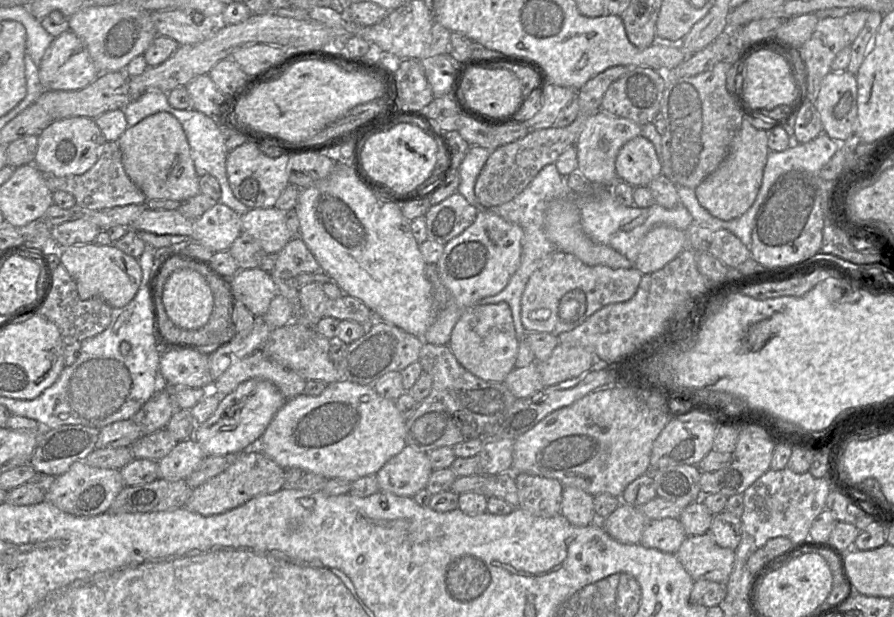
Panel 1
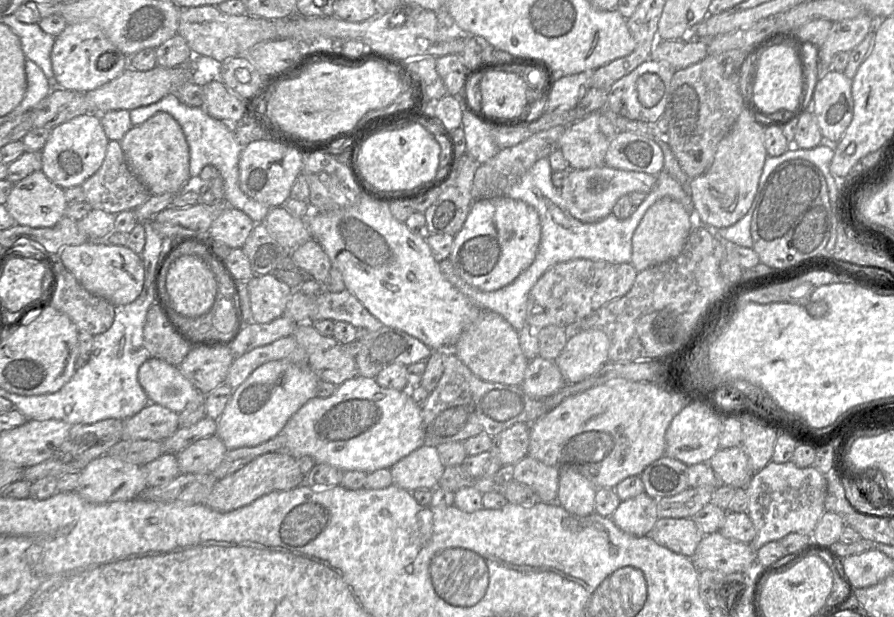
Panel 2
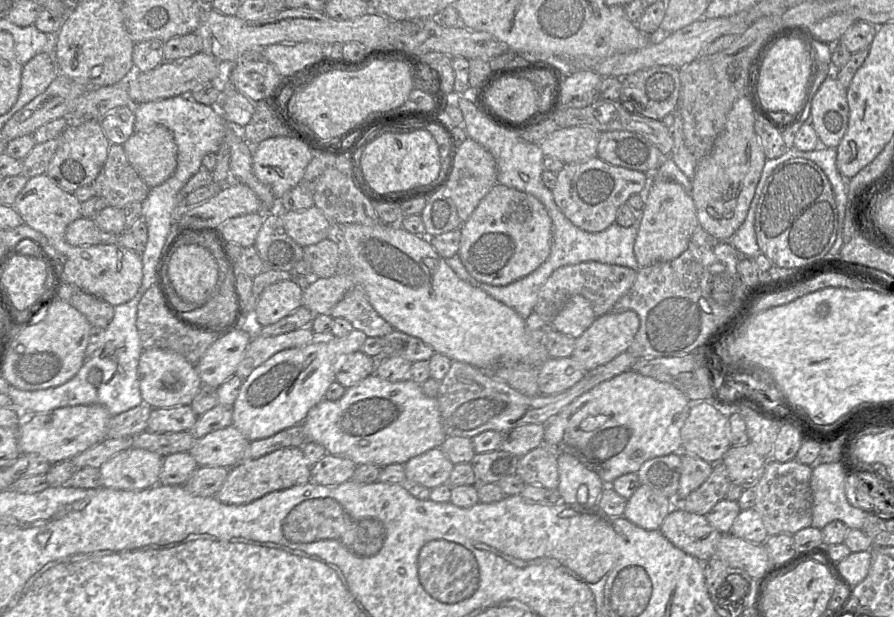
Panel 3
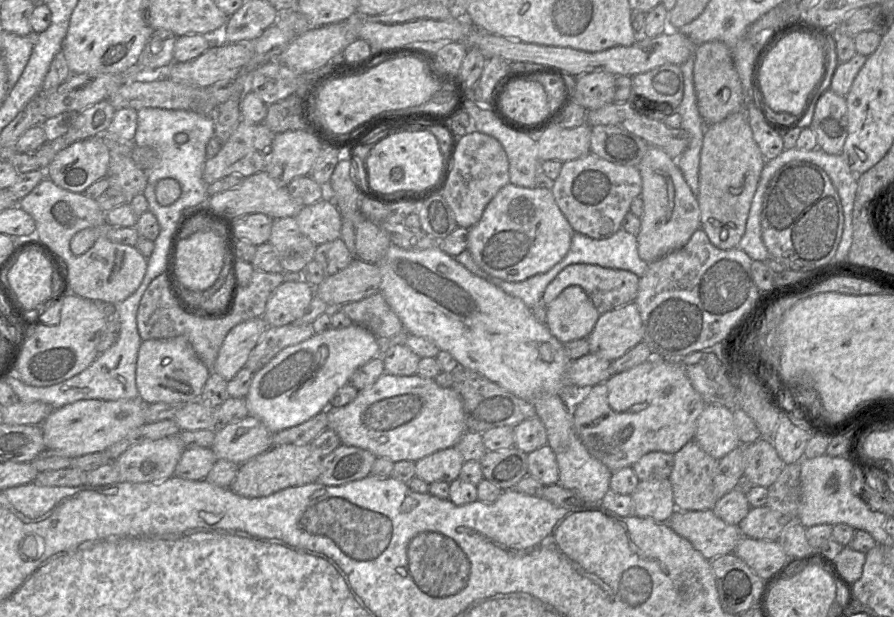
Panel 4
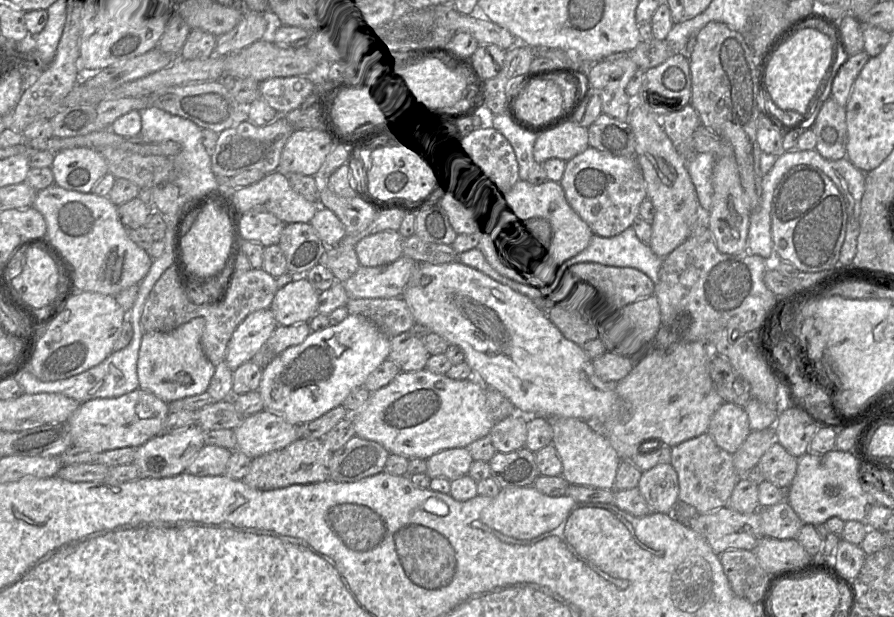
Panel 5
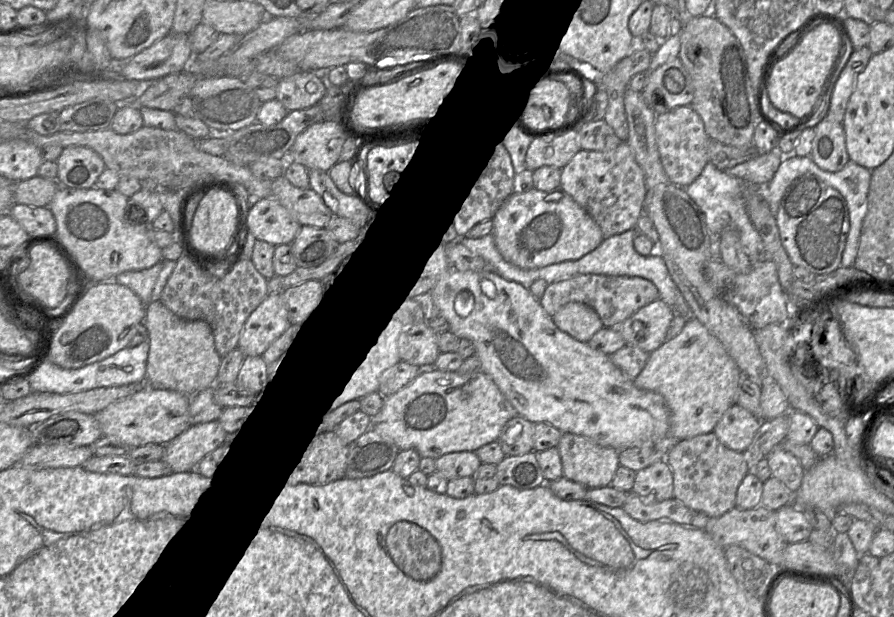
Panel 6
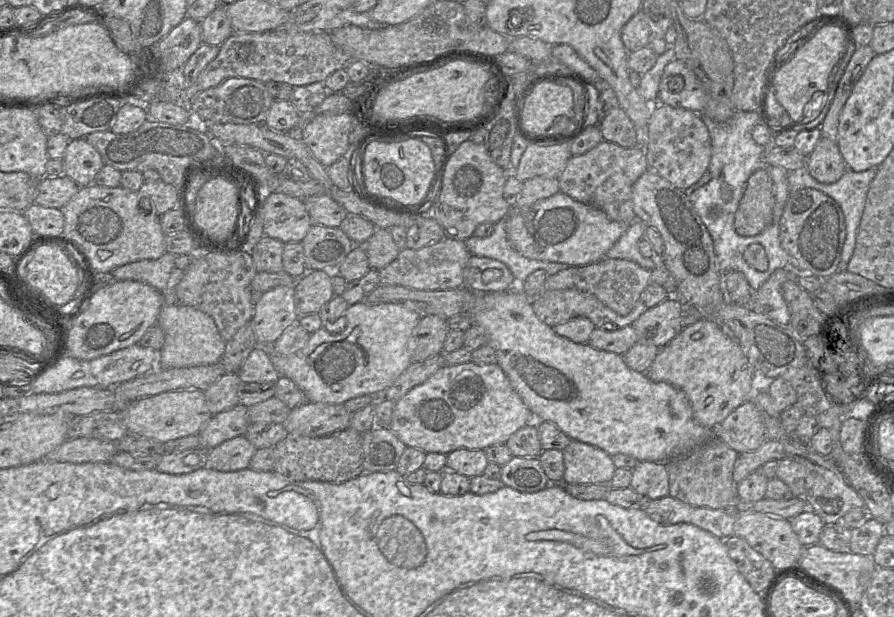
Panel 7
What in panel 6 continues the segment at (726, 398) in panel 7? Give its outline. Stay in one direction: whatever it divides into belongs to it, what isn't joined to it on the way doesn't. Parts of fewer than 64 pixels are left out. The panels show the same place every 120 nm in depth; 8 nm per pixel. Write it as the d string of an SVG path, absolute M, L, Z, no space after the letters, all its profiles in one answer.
M691 318L676 337L650 353L645 367L633 383L639 389L655 392L664 398L669 415L669 441L676 442L713 432L725 411L736 404L739 377L740 369L722 343L699 320Z

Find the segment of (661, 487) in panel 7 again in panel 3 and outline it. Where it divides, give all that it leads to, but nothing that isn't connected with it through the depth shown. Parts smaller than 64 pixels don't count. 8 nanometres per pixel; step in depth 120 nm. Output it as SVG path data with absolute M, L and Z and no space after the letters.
M641 484L626 502L623 516L646 530L659 530L673 508L673 500L648 485Z

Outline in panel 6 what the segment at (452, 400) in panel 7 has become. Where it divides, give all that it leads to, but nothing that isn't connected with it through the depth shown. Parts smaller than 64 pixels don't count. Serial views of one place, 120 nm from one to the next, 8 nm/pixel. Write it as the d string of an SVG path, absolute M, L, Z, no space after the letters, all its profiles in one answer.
M435 367L425 368L406 386L383 399L381 410L372 417L371 427L381 436L391 439L401 450L413 449L421 457L434 459L452 452L475 452L478 448L497 441L505 423L518 415L494 381L481 370L461 374Z

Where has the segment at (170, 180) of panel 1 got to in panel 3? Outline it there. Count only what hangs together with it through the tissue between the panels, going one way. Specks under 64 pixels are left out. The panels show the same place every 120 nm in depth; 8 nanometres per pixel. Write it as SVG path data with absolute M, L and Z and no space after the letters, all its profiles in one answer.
M163 125L134 132L122 145L127 159L149 188L161 185L177 167L177 145Z

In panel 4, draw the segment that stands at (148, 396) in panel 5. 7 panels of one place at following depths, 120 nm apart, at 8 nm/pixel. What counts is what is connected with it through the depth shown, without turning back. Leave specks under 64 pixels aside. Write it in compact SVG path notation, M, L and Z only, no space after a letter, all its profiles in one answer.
M139 397L129 400L86 399L54 409L41 423L45 446L69 458L105 451L145 423L145 405Z

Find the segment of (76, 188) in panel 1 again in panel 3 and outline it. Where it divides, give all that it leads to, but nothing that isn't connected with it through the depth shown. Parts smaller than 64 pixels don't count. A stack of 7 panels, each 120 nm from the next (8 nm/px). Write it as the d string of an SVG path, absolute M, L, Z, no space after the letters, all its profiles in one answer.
M110 144L104 166L91 185L95 190L95 196L104 198L108 206L121 209L131 202L142 203L150 190L129 163L124 148L120 144Z

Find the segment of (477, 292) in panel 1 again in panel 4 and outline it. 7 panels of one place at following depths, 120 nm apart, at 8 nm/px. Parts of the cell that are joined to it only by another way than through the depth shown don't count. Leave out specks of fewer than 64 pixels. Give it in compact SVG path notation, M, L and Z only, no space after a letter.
M508 183L489 202L478 223L469 228L467 249L475 263L488 274L505 281L518 282L545 273L559 263L568 253L574 233L551 189L526 188Z

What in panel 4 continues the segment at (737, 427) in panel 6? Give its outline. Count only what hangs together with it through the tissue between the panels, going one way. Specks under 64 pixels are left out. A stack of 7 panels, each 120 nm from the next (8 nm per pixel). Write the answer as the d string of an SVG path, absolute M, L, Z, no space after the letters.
M707 404L697 419L692 441L717 460L740 446L733 411L719 404Z

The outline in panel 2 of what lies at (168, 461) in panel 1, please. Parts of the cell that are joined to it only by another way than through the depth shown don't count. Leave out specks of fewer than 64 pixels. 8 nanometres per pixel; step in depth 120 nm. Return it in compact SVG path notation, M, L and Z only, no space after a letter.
M217 435L202 438L177 454L180 473L212 473L227 451Z

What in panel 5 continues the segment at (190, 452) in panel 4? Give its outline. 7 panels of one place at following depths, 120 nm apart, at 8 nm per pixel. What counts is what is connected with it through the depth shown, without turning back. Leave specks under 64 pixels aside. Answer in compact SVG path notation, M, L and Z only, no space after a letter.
M204 445L187 466L186 472L197 476L223 475L232 450L216 445Z

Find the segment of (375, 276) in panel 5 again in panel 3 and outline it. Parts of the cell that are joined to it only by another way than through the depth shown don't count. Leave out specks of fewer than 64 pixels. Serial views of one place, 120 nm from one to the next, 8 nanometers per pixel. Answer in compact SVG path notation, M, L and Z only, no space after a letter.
M352 273L318 278L303 290L302 306L308 308L315 316L329 314L345 294L355 286Z

